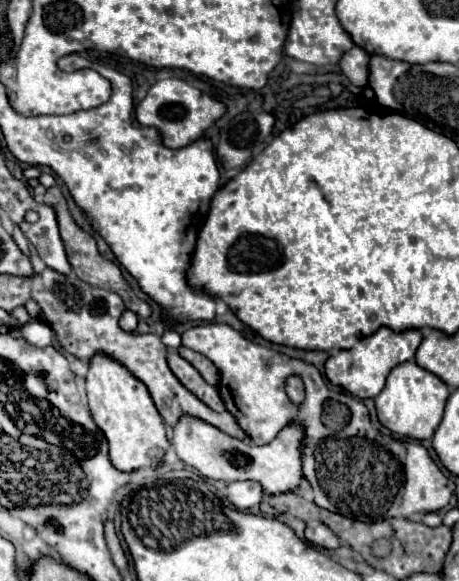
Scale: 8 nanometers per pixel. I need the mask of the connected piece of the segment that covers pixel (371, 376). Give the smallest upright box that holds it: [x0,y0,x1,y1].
[325,328,421,398]

